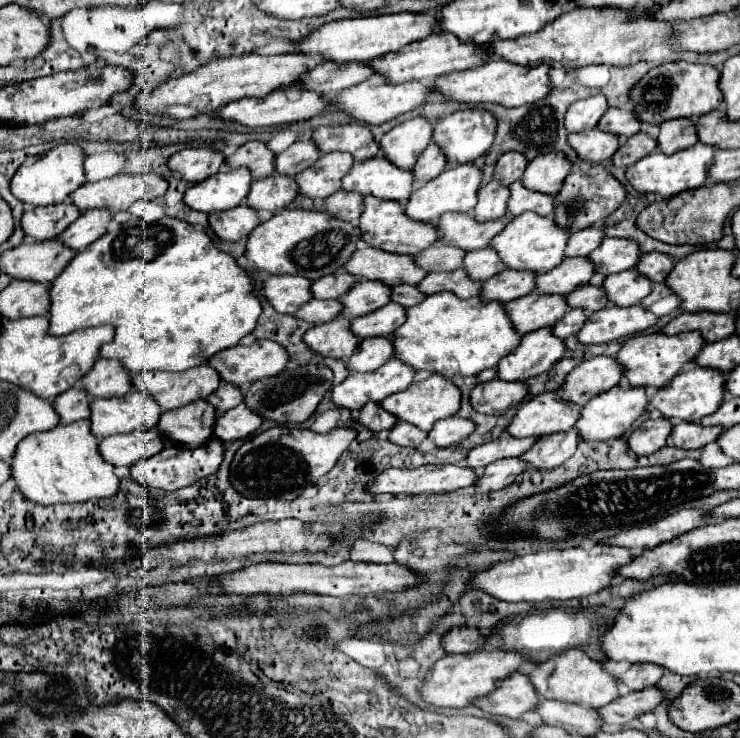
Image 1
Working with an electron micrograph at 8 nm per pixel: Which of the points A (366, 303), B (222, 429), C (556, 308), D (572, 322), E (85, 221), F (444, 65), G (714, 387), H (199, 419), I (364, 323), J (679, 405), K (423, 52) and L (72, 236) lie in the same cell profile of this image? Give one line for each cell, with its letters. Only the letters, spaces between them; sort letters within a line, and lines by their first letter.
A
B
C
D
E L
F K
G J
H
I

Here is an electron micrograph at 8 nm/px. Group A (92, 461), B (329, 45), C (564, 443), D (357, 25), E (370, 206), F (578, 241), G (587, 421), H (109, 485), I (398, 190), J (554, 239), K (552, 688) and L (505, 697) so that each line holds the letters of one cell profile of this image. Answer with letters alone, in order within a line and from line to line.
A H
B D
C
E
F
G
I
J
K
L

